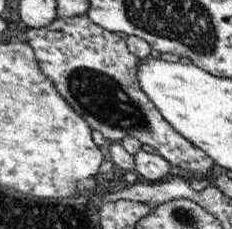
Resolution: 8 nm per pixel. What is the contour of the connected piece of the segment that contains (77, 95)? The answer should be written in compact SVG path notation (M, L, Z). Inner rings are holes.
M87 16L56 17L44 28L27 28L25 37L41 74L53 84L65 103L83 117L91 130L102 134L107 143L133 136L141 144L155 148L157 155L169 164L202 177L211 176L213 159L177 133L141 91L135 75L135 66L141 64L141 59L128 52L125 40L116 33L101 29Z

